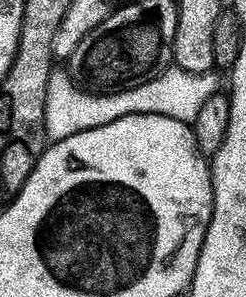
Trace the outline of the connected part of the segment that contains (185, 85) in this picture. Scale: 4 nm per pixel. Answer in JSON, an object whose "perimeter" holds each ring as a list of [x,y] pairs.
{"perimeter":[[[167,68],[156,77],[149,78],[147,82],[141,82],[139,86],[98,93],[83,88],[65,69],[55,69],[48,80],[46,93],[47,135],[54,140],[67,138],[81,130],[112,124],[112,120],[120,120],[129,114],[163,114],[187,124],[193,123],[196,112],[200,112],[204,100],[219,93],[217,76],[219,77],[214,72],[193,74],[177,68]]]}

